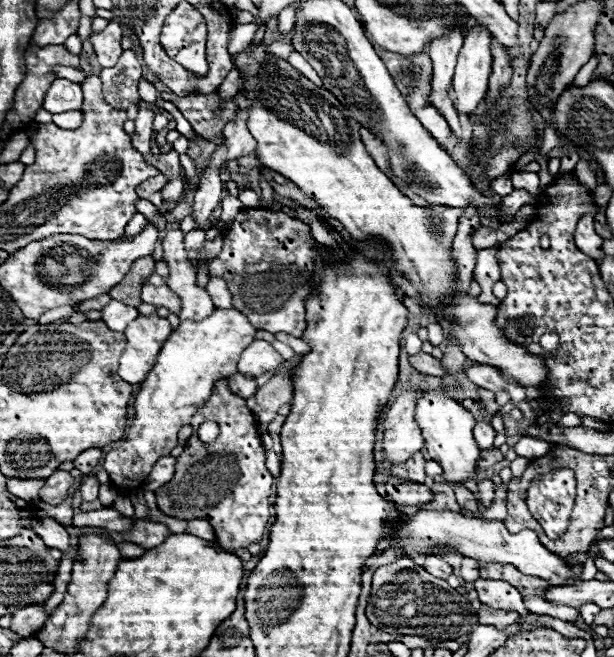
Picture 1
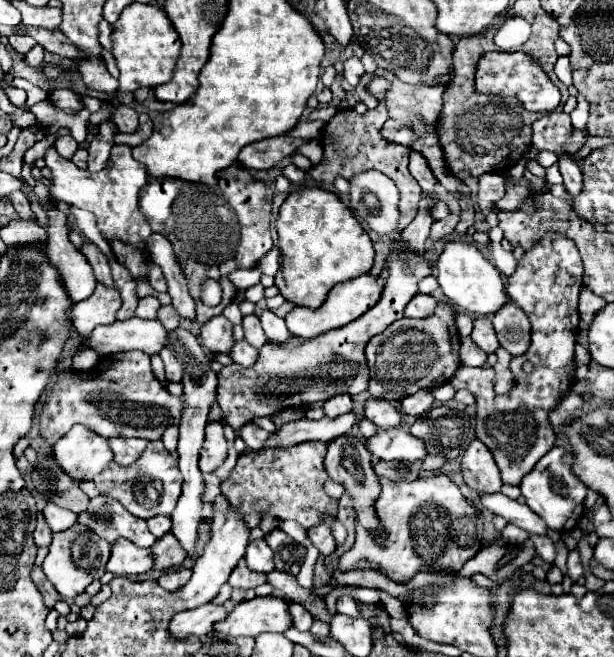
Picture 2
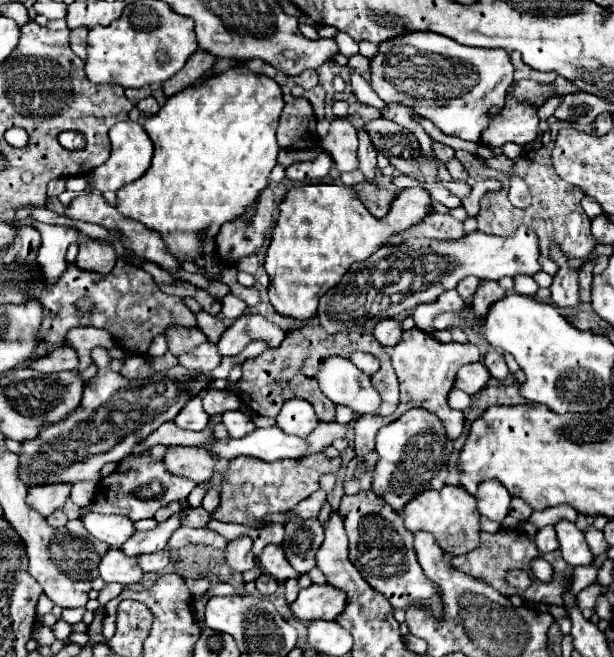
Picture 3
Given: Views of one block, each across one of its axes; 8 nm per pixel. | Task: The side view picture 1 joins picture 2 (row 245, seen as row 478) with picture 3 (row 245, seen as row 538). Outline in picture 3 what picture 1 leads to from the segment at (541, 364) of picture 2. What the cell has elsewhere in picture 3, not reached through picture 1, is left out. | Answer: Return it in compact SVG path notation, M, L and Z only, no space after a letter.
M552 244L552 260L560 266L560 270L554 276L554 282L550 286L552 302L558 308L576 308L580 304L578 298L578 270L568 266L568 258Z

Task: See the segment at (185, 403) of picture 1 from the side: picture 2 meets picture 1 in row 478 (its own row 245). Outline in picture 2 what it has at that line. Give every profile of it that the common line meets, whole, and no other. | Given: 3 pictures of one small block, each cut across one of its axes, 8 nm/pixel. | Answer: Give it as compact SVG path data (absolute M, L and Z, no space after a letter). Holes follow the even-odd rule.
M126 144L112 146L110 160L112 160L112 166L92 176L88 170L76 168L74 162L62 158L56 152L56 148L50 146L44 154L44 162L52 172L48 178L50 180L48 194L58 202L62 200L66 204L90 210L96 216L98 230L110 242L116 260L120 260L120 264L124 264L134 278L146 276L148 270L146 270L146 258L144 258L144 242L152 234L152 230L144 214L138 210L138 194L140 194L140 188L148 182L148 174L146 174L146 168L132 158L132 146L126 146ZM120 242L132 246L132 252L126 252L126 254L120 252Z

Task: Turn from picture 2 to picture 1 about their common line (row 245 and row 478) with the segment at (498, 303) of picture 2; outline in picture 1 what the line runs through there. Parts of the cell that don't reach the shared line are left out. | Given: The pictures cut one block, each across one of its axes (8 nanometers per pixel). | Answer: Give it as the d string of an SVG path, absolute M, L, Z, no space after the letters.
M416 388L416 392L420 394L420 398L416 402L414 416L426 440L426 450L430 458L442 466L444 478L448 482L472 480L476 472L476 460L480 458L480 448L476 446L476 440L472 438L472 428L476 424L474 416L460 402L456 402L442 390Z

